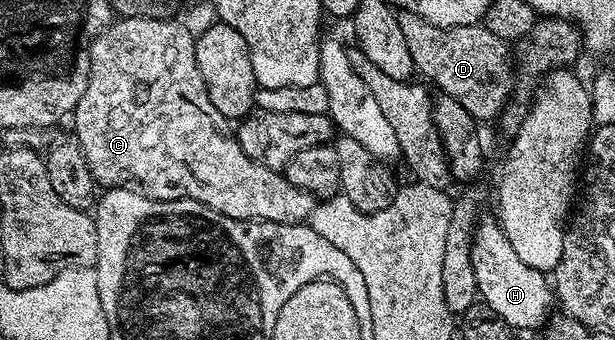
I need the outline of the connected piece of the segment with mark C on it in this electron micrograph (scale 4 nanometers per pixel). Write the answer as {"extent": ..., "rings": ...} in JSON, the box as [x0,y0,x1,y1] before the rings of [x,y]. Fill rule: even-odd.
{"extent":[74,17,317,223],"rings":[[[123,17],[117,18],[108,28],[100,33],[92,42],[90,53],[90,77],[86,85],[86,93],[82,101],[78,101],[74,112],[76,119],[76,131],[74,138],[79,141],[84,156],[88,159],[90,173],[96,178],[101,188],[111,189],[114,187],[127,187],[135,189],[147,199],[161,199],[162,201],[174,201],[175,199],[193,199],[202,205],[222,213],[226,217],[235,219],[265,219],[275,223],[304,223],[310,212],[317,205],[317,200],[312,194],[302,188],[295,188],[287,180],[284,173],[279,170],[262,165],[246,155],[240,148],[240,142],[236,140],[235,134],[230,130],[226,122],[226,116],[218,113],[214,105],[210,105],[210,93],[206,93],[206,85],[202,81],[202,73],[198,73],[198,61],[196,60],[196,35],[188,32],[180,23],[175,23],[175,18],[151,19],[150,17]]]}

